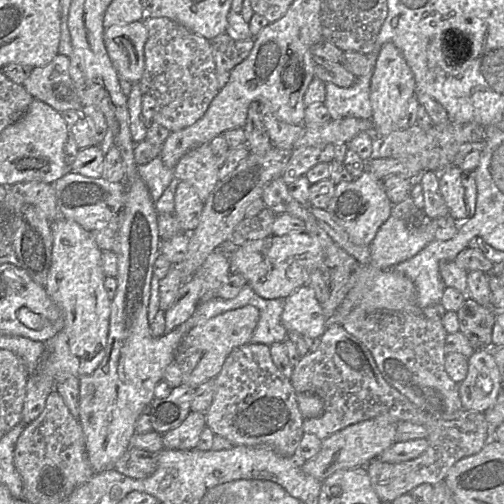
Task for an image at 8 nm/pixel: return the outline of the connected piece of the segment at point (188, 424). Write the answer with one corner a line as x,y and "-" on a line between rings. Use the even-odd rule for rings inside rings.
191,411
177,428
161,434
163,446
166,450
193,450
205,427
205,413

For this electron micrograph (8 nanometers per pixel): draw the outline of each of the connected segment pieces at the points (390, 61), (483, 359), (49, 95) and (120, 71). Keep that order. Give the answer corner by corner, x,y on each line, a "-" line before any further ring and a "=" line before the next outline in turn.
386,42
380,49
370,80
370,102
374,136
383,139
394,131
405,127
405,116
409,100
416,96
414,74
401,51
392,43
=
476,350
468,358
468,373
459,384
459,395
464,410
484,412
498,398
503,382
490,350
=
58,54
48,65
35,67
23,87
34,98
50,105
58,112
82,110
69,74
70,58
=
143,21
104,29
104,44
119,79
132,84
140,82
145,67
144,46
147,38
148,30

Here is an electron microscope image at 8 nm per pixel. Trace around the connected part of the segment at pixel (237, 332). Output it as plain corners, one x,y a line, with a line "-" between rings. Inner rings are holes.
251,305
230,310
193,327
176,350
174,363
182,373
182,385
196,388
219,374
226,357
237,347
251,343
259,320
259,310

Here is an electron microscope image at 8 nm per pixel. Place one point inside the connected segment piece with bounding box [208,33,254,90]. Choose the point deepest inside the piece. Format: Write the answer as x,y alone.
228,53

